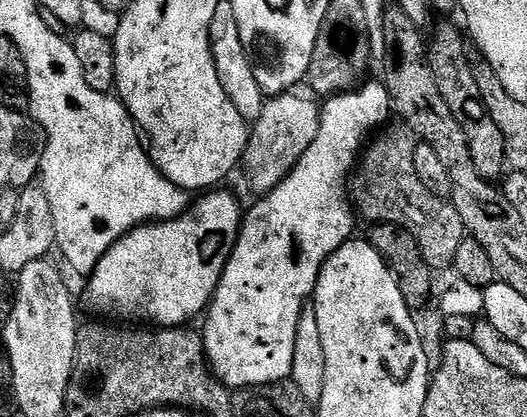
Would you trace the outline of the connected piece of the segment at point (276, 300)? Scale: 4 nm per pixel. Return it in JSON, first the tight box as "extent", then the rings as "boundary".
{"extent":[202,80,394,390],"boundary":[[[365,80],[351,93],[337,93],[323,102],[317,138],[301,155],[288,177],[261,196],[249,213],[247,210],[243,214],[240,238],[226,263],[212,304],[206,310],[208,322],[202,328],[204,356],[208,358],[217,382],[221,386],[229,385],[229,390],[247,389],[249,385],[274,385],[292,376],[300,311],[304,302],[315,294],[320,269],[328,262],[328,256],[353,236],[350,178],[369,140],[367,137],[394,113],[388,86],[372,80]]]}

